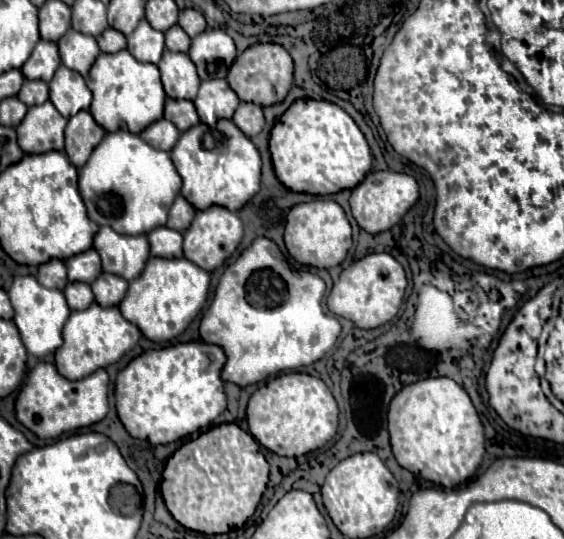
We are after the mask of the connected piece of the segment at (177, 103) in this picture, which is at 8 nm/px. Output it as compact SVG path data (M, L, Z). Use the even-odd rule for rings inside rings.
M166 99L164 117L168 121L176 123L178 131L188 131L196 123L200 123L194 103L192 101L182 101L182 99Z

